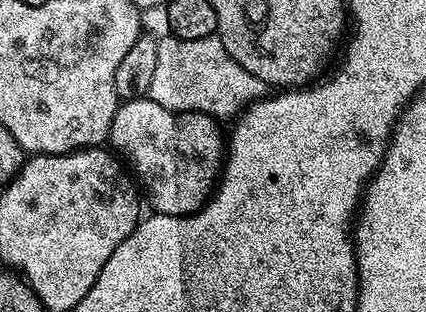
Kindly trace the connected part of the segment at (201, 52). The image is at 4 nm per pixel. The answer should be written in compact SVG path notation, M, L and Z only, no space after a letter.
M158 38L155 73L151 76L148 98L163 105L168 111L201 111L214 117L236 116L250 103L262 98L266 91L266 84L247 73L243 65L229 56L227 49L223 49L220 38L195 41Z

